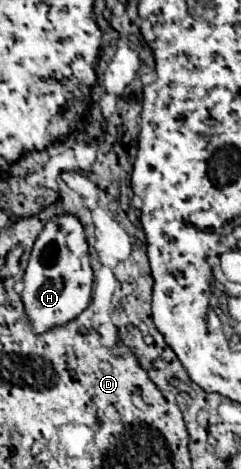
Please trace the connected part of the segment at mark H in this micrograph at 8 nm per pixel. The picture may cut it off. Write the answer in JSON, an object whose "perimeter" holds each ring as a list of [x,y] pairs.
{"perimeter":[[[57,215],[45,223],[35,241],[23,283],[25,287],[21,299],[33,333],[45,333],[53,327],[63,327],[87,309],[91,303],[93,271],[89,263],[89,245],[83,235],[83,225],[77,217]]]}

